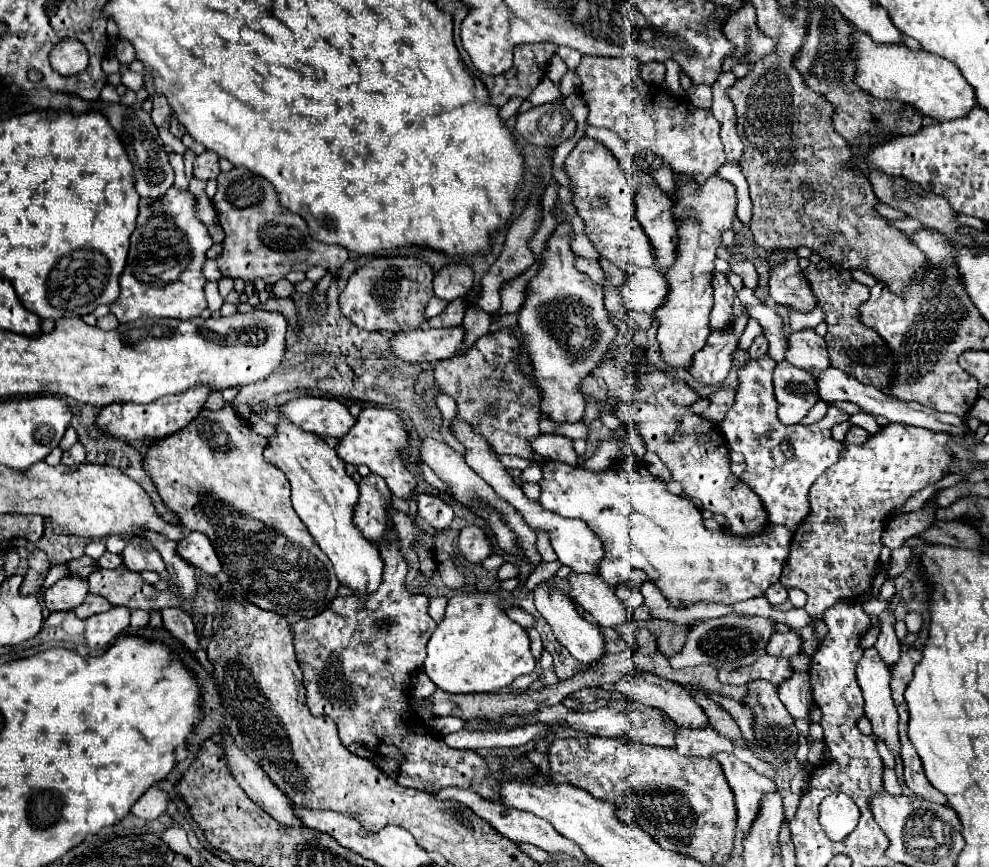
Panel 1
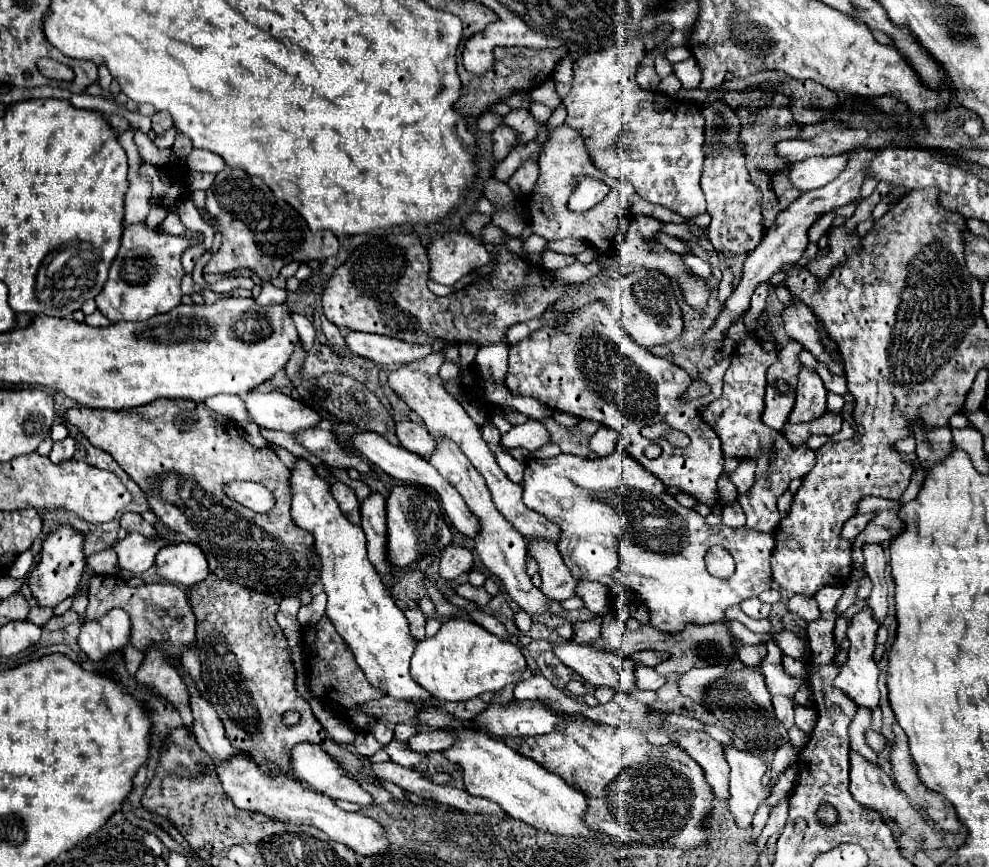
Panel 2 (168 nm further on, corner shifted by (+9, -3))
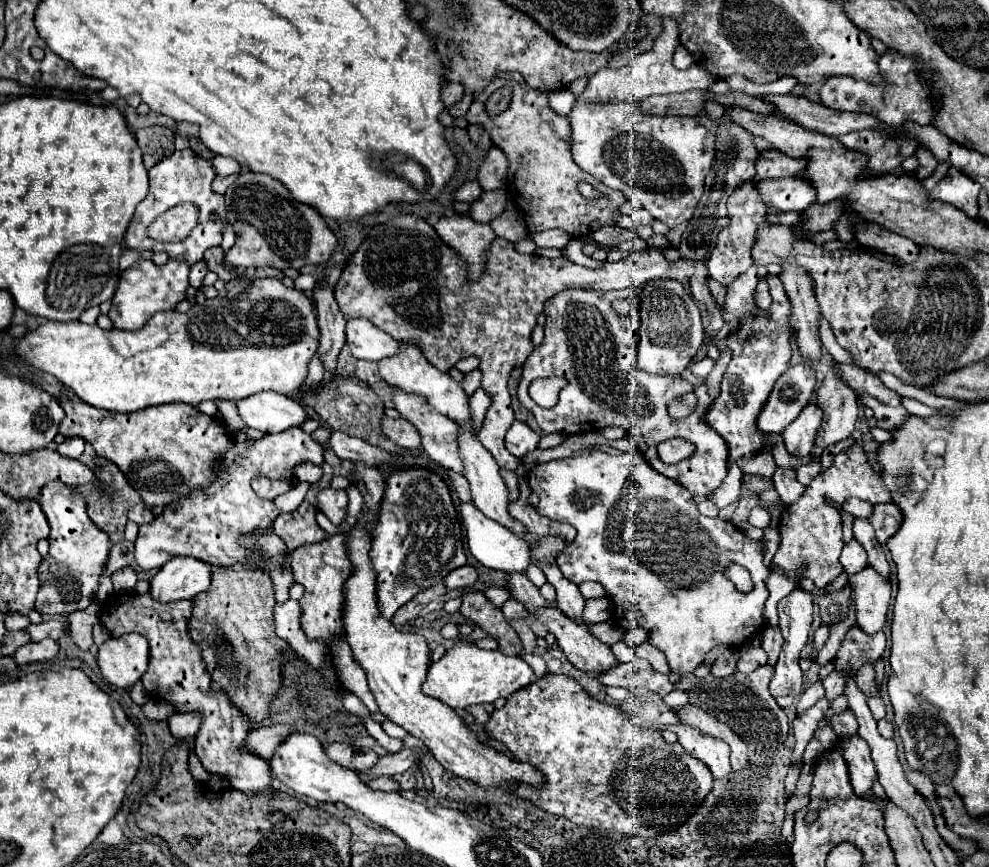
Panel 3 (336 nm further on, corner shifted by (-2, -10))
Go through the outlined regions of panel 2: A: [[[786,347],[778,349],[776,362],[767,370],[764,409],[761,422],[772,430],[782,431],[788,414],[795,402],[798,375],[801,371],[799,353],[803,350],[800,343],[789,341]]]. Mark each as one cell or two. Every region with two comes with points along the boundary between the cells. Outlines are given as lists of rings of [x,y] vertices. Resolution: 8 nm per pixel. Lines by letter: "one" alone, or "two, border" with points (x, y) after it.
A: one

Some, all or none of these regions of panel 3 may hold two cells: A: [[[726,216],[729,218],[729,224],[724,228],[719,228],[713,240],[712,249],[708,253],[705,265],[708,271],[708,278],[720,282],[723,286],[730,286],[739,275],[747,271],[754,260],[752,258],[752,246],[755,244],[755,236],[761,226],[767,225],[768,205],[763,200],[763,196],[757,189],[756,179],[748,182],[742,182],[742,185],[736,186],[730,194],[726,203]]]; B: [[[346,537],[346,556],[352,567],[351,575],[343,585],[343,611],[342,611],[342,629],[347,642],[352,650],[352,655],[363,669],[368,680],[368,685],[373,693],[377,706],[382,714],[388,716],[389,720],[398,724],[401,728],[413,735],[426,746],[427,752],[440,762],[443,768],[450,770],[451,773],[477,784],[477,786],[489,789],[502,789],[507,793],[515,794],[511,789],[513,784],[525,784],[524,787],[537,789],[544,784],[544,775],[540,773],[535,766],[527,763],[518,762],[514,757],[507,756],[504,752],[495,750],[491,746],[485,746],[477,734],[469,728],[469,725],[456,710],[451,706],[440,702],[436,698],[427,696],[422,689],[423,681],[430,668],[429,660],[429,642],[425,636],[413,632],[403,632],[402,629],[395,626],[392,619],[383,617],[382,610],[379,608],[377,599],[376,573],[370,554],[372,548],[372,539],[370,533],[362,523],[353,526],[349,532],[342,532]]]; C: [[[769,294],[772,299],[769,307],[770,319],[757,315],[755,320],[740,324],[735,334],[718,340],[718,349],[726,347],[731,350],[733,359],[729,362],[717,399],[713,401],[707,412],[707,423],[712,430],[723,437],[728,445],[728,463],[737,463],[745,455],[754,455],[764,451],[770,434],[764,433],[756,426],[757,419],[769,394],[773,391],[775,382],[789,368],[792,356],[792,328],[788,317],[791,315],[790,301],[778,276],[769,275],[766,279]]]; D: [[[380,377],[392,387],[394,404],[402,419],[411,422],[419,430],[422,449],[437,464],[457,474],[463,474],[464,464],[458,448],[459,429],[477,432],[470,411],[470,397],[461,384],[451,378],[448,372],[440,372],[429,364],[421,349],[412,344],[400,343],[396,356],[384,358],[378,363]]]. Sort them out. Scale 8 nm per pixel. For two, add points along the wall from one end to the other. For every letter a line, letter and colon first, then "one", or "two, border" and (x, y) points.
A: one
B: one
C: one
D: two, border (392, 387), (394, 386), (402, 391), (419, 395), (440, 413), (446, 415), (458, 429)

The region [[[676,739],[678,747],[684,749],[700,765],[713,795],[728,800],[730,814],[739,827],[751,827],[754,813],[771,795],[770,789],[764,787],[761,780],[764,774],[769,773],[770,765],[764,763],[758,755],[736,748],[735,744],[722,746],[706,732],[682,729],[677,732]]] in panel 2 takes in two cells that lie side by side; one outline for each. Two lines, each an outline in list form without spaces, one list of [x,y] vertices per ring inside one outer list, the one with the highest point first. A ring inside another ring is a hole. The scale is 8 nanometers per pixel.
[[[679,730],[676,739],[678,747],[684,749],[700,765],[713,795],[728,800],[730,771],[722,744],[706,732],[695,730]]]
[[[735,744],[724,745],[723,753],[728,762],[730,814],[741,828],[752,825],[754,813],[768,798],[770,789],[764,787],[762,778],[769,773],[770,765],[764,760],[750,753],[736,748]]]

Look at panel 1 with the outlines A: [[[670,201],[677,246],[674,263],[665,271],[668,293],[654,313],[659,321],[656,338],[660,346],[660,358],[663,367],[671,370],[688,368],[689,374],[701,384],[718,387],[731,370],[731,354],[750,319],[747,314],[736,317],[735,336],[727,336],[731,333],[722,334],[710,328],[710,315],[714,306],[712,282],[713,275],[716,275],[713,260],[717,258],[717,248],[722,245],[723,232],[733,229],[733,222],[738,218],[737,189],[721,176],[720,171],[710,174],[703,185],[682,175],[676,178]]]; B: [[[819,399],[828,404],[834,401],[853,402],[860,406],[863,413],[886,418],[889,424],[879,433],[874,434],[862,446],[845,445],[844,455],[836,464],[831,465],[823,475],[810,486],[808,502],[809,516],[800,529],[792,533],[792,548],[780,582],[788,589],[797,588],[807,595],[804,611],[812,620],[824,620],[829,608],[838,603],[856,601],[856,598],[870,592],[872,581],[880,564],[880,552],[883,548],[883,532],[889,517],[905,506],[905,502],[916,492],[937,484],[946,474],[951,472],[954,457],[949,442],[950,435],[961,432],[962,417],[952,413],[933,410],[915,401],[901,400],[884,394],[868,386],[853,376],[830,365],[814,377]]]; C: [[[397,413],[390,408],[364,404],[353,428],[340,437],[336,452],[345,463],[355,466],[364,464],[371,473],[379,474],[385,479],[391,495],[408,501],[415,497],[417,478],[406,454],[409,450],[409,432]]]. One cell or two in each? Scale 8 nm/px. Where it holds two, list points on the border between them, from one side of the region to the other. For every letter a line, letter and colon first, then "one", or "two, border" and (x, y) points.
A: two, border (712, 331), (704, 345), (692, 357), (689, 368)
B: two, border (890, 423), (901, 422), (915, 426), (924, 426), (928, 429), (942, 430), (949, 435)
C: one

